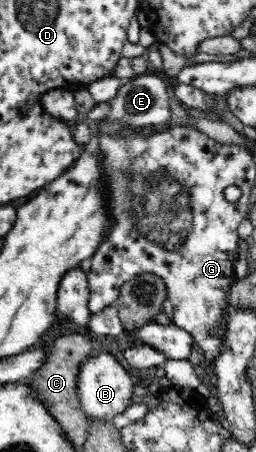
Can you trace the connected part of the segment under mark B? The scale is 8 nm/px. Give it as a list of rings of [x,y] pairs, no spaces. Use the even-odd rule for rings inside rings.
[[[99,351],[85,359],[79,367],[77,395],[88,417],[112,422],[115,415],[125,411],[133,403],[133,382],[127,371],[117,359],[106,351]]]

